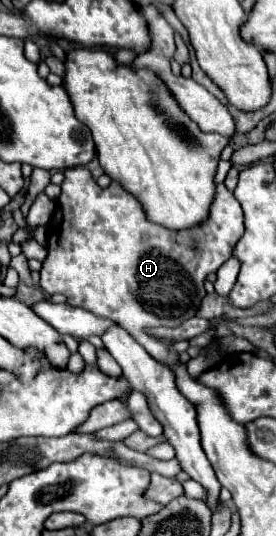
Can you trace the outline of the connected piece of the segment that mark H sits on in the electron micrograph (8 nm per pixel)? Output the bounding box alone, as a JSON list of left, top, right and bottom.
[41,167,245,365]

